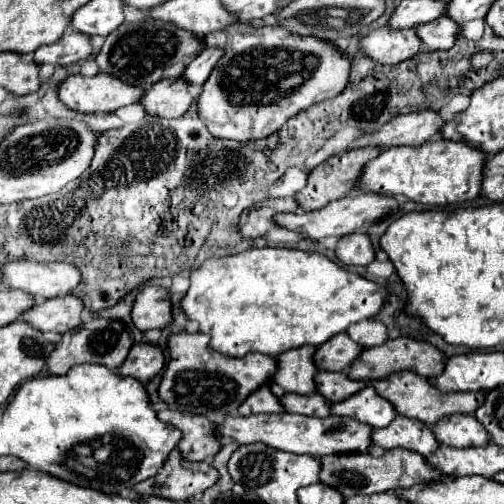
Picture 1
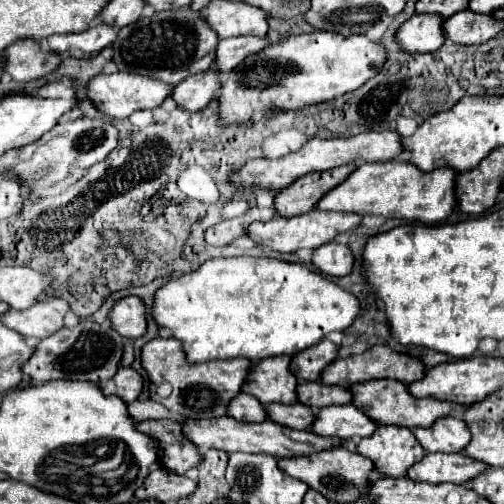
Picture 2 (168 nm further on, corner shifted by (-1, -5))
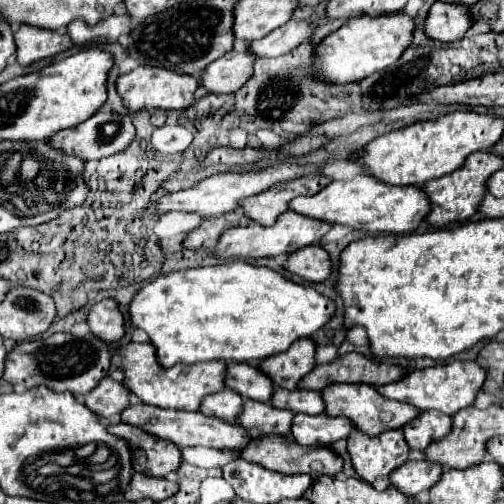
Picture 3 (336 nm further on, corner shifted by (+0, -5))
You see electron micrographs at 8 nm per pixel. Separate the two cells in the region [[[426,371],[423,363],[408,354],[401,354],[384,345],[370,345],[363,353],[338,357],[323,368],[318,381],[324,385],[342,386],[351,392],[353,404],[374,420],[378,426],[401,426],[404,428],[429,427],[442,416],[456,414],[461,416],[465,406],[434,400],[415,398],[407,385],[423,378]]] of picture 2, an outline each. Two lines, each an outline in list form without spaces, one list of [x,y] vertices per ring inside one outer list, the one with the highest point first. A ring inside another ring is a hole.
[[[370,345],[370,348],[363,353],[338,357],[327,364],[326,368],[321,371],[318,381],[324,385],[342,386],[346,389],[358,382],[378,379],[391,379],[408,385],[410,382],[416,382],[416,380],[423,378],[425,371],[425,365],[415,357],[395,352],[384,345]]]
[[[391,379],[358,382],[349,386],[348,390],[352,395],[350,404],[362,410],[378,426],[395,425],[410,428],[412,431],[413,428],[429,427],[442,416],[450,414],[461,416],[466,409],[463,405],[434,400],[433,398],[415,398],[407,390],[407,385]]]

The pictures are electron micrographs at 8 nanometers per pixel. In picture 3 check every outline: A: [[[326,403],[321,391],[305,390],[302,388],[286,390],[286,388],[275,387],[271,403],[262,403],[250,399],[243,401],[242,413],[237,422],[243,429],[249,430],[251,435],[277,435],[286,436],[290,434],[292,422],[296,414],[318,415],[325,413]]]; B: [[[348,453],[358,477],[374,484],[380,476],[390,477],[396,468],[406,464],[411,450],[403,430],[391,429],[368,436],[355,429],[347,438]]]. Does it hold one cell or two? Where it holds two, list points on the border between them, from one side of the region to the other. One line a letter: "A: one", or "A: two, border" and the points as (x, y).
A: two, border (271, 403), (274, 407), (293, 410), (296, 413)
B: one

